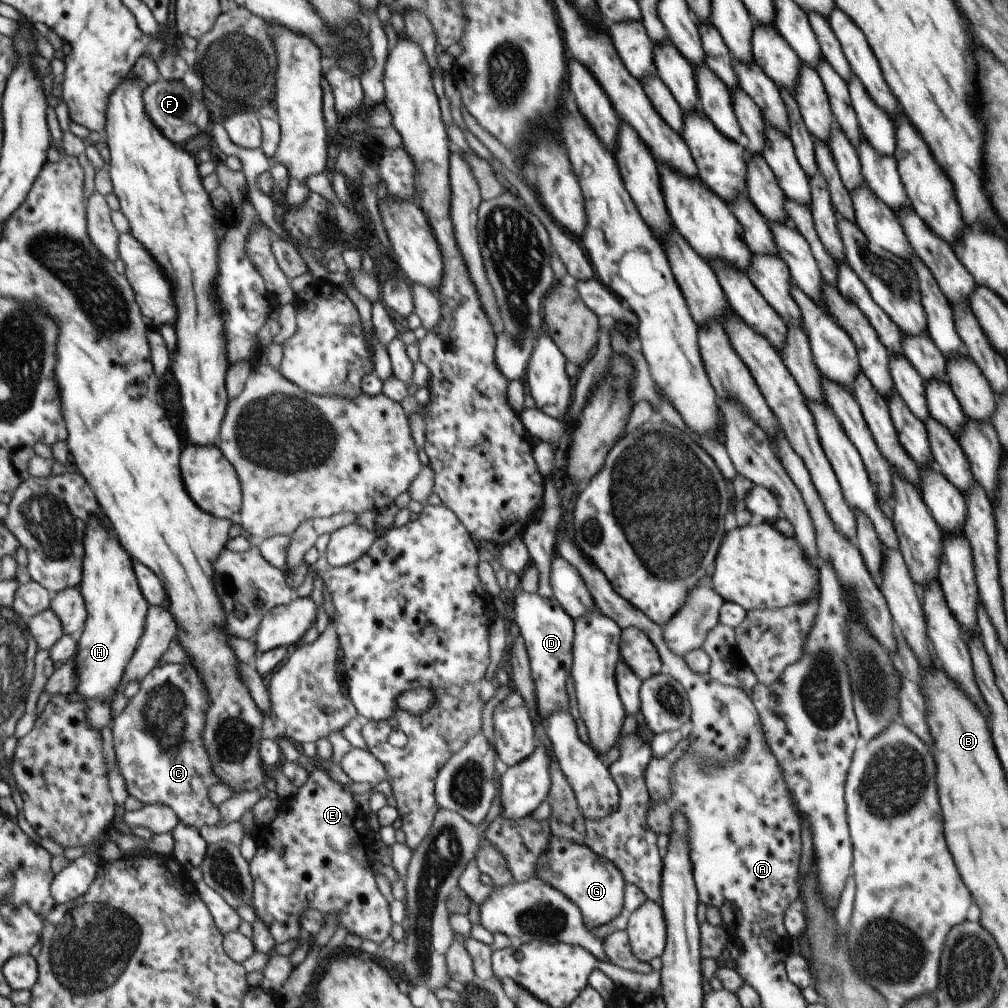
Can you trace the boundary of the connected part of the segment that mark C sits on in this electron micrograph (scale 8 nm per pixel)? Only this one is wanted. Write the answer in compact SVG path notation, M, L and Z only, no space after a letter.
M161 663L155 667L140 683L139 692L129 700L129 704L124 710L116 717L113 718L113 738L115 741L116 755L118 756L118 766L125 783L127 784L127 792L136 799L142 800L146 805L152 805L157 803L163 803L170 806L179 815L180 822L183 821L185 824L196 826L199 830L203 826L222 825L221 814L219 814L219 808L209 800L209 788L215 786L217 783L222 781L218 777L218 774L214 771L213 761L210 757L210 752L207 750L206 744L204 743L204 734L206 730L206 714L209 711L209 695L205 690L205 684L201 682L197 670L191 666L191 664L183 663Z

